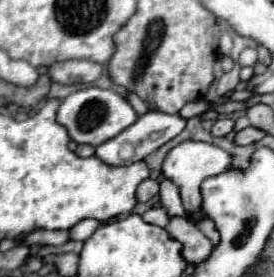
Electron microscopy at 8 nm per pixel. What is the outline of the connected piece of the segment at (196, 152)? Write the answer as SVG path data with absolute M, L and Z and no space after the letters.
M185 140L181 144L177 144L175 148L171 148L163 160L163 176L167 180L171 180L179 192L181 192L181 198L183 198L183 206L185 210L189 210L191 214L195 214L195 218L203 216L201 214L201 192L199 192L199 184L209 178L209 176L215 176L215 174L221 174L225 170L231 168L231 156L221 150L219 146L213 146L209 142L195 142L195 140Z

